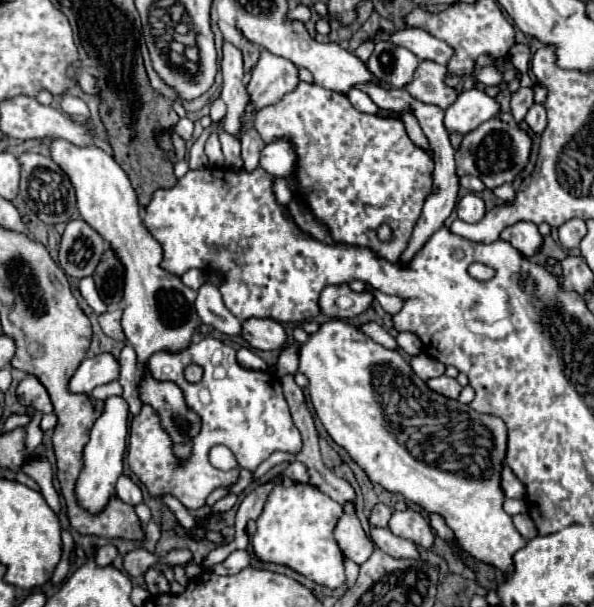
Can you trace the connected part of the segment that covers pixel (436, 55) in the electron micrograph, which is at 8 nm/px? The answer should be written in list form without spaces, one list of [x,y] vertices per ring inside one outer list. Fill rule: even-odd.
[[[403,29],[393,35],[381,33],[381,35],[373,37],[373,41],[381,41],[381,39],[391,39],[391,41],[395,41],[395,45],[401,45],[401,47],[407,47],[409,51],[413,51],[419,59],[431,59],[441,65],[447,65],[455,53],[445,41],[433,37],[431,33],[427,33],[423,29]]]

